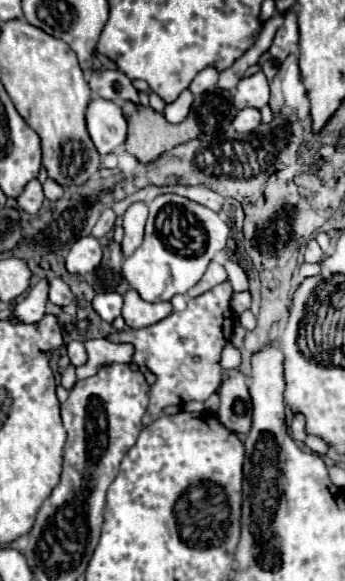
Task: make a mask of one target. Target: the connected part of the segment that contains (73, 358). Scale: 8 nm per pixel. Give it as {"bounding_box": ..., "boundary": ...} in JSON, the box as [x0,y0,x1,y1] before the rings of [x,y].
{"bounding_box":[68,340,86,366],"boundary":[[[72,340],[68,344],[68,356],[70,356],[70,362],[72,366],[84,366],[86,364],[86,350],[84,350],[84,344],[78,342],[78,340]]]}

